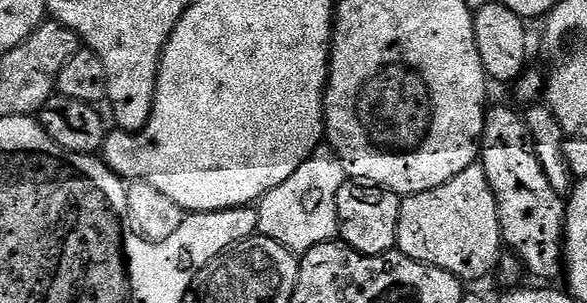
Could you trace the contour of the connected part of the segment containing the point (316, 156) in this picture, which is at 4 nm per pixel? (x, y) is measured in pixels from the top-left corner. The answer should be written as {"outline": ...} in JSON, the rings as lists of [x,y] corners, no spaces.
{"outline":[[[327,145],[316,147],[310,153],[309,159],[303,161],[303,165],[299,165],[299,169],[295,169],[295,173],[291,173],[291,177],[287,177],[287,181],[283,181],[283,185],[271,189],[256,204],[257,231],[269,239],[279,241],[279,245],[283,245],[288,251],[294,253],[304,253],[310,251],[315,245],[323,245],[336,240],[339,235],[337,230],[337,194],[346,181],[345,170],[336,153]]]}

